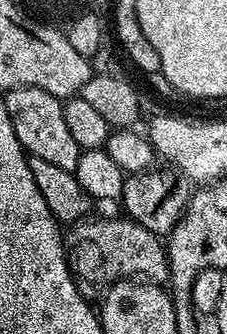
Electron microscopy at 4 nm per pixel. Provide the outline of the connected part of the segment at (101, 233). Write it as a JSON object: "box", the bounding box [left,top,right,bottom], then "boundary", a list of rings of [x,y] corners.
{"box":[64,216,170,288],"boundary":[[[89,216],[80,222],[72,223],[64,235],[65,256],[69,259],[69,269],[72,270],[73,277],[77,279],[78,283],[84,284],[86,287],[89,285],[108,288],[123,278],[133,278],[134,276],[140,276],[142,279],[158,284],[170,281],[167,246],[158,235],[152,234],[150,230],[143,228],[143,224],[134,222],[128,216],[120,216],[121,218],[93,217]]]}

